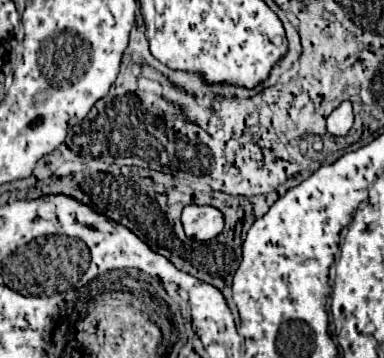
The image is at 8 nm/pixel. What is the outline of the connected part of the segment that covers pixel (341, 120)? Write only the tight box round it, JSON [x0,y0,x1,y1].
[326,102,352,136]

